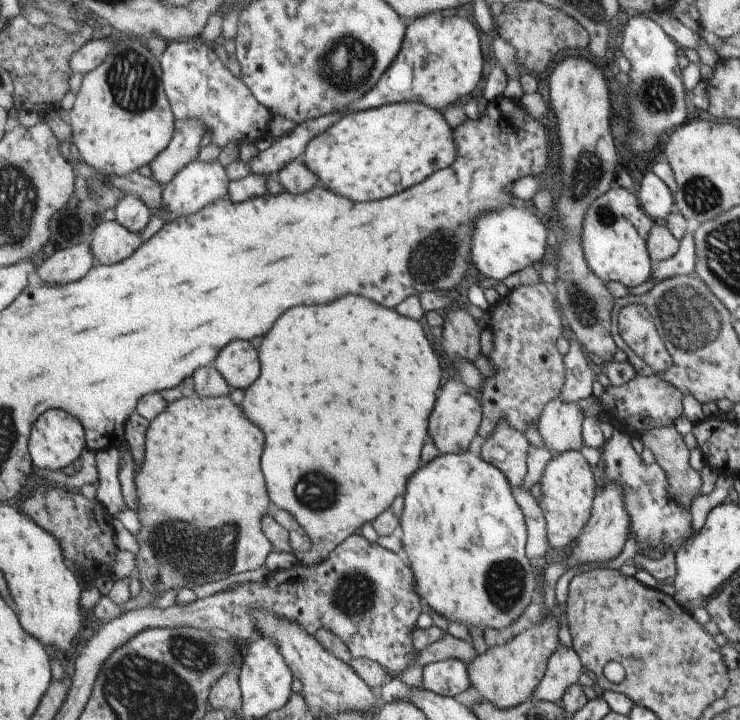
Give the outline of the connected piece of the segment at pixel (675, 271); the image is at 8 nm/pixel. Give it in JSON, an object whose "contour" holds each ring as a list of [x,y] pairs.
{"contour":[[[685,234],[680,240],[680,249],[673,258],[665,262],[654,263],[653,283],[663,283],[663,280],[679,275],[694,276],[695,258],[693,258],[693,234]]]}

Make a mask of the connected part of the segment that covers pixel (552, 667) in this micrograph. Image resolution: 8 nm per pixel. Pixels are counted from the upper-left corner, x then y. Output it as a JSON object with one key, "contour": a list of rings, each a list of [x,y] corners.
{"contour":[[[562,644],[549,658],[546,677],[537,687],[535,698],[540,701],[561,703],[565,693],[581,678],[584,664],[574,646]]]}

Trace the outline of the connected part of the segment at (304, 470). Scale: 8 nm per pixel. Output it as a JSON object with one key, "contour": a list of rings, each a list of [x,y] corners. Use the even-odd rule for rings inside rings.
{"contour":[[[343,296],[341,300],[325,306],[291,308],[285,316],[281,316],[281,320],[277,320],[277,328],[273,328],[273,332],[265,336],[261,344],[261,366],[260,379],[245,392],[241,405],[245,416],[253,424],[265,428],[267,434],[265,460],[262,459],[262,464],[269,494],[272,502],[279,509],[291,512],[311,537],[315,548],[307,554],[307,560],[319,558],[324,561],[331,552],[335,552],[335,548],[340,547],[351,535],[355,535],[357,530],[361,530],[363,524],[372,523],[380,514],[390,509],[399,496],[407,494],[409,480],[422,467],[421,452],[424,452],[425,443],[429,439],[429,420],[433,408],[436,408],[437,390],[443,384],[443,366],[425,334],[425,328],[419,322],[401,316],[401,313],[397,314],[386,306],[375,304],[373,300],[367,300],[363,296]]]}

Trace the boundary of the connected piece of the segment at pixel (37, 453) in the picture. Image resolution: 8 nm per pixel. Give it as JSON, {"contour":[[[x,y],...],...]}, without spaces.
{"contour":[[[49,410],[45,412],[45,416],[41,416],[41,420],[37,420],[33,434],[30,436],[29,450],[33,456],[35,469],[57,472],[67,468],[69,464],[76,467],[80,462],[79,456],[83,454],[88,443],[89,437],[80,420],[67,414],[65,410]]]}

